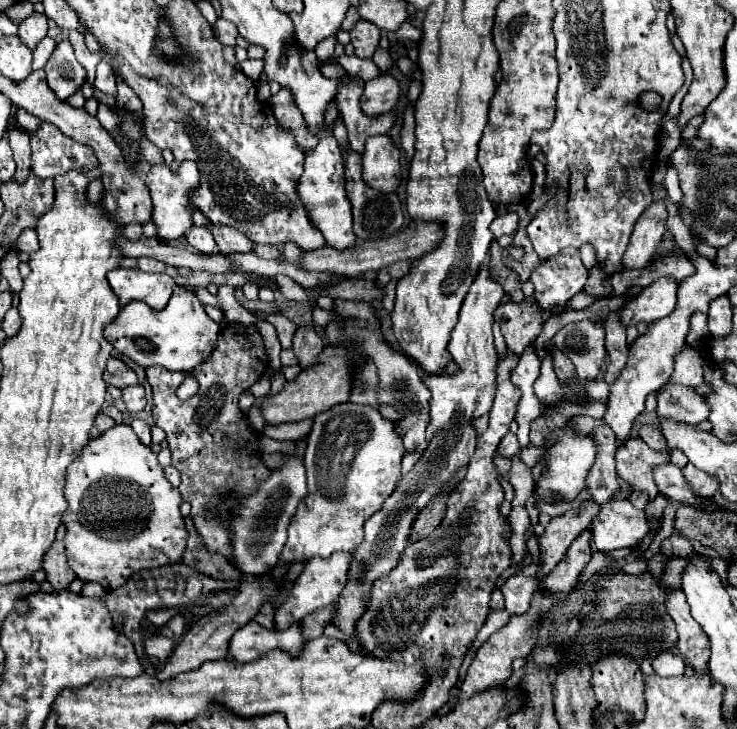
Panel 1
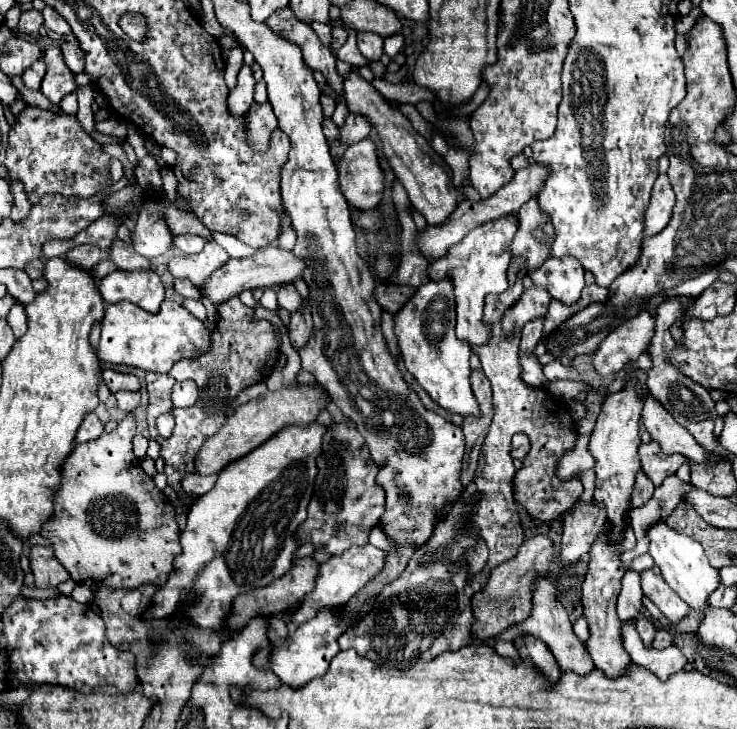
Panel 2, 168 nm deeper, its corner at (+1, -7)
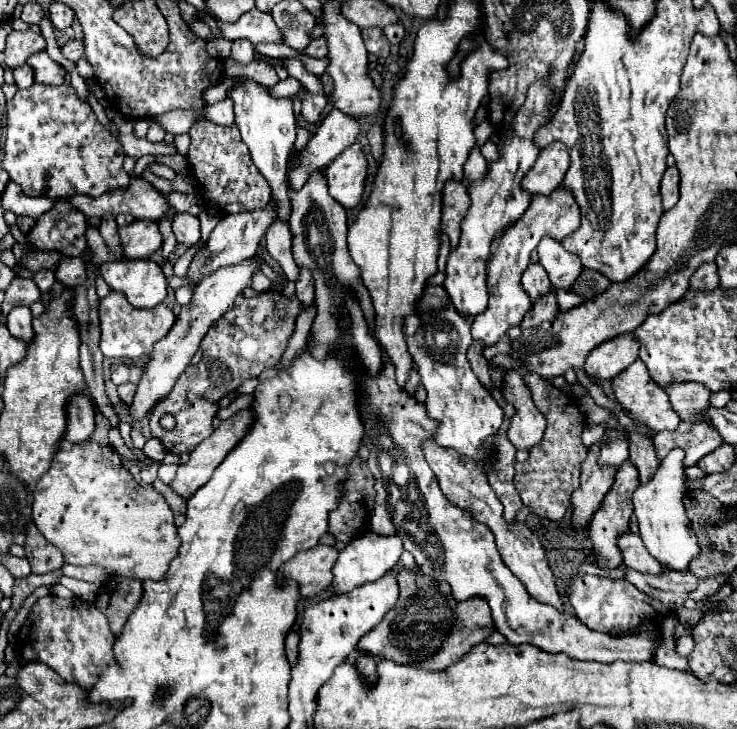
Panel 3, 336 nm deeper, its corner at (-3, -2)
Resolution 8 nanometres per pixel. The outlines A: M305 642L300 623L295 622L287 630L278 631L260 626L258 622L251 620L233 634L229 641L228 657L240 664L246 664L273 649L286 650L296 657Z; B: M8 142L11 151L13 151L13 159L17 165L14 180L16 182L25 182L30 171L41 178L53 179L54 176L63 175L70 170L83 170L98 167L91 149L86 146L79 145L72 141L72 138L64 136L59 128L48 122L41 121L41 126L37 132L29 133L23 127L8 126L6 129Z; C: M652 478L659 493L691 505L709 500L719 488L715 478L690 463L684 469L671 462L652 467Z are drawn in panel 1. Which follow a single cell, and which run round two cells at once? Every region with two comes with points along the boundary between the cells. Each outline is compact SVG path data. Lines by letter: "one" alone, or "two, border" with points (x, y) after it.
A: one
B: two, border (31, 133), (29, 140), (31, 170)
C: two, border (682, 469), (682, 477), (688, 487), (696, 495), (705, 499)

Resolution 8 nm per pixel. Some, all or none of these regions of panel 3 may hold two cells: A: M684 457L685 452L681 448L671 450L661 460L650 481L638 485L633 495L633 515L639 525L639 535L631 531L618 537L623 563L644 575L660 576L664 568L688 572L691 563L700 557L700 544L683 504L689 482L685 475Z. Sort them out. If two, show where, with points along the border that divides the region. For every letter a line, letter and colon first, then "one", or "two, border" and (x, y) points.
A: two, border (639, 534), (646, 550), (664, 567)

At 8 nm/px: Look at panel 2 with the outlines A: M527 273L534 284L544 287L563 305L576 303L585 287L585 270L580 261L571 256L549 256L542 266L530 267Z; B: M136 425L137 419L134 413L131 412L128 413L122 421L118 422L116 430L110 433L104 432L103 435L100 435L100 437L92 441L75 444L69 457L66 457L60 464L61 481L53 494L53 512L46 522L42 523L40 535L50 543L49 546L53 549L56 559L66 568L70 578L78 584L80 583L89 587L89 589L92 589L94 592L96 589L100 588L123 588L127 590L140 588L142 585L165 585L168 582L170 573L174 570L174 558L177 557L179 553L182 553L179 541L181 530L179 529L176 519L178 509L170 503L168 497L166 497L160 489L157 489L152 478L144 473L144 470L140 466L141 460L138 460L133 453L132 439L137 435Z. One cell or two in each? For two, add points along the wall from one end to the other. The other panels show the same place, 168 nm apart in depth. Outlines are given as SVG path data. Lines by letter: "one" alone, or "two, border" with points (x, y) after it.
A: one
B: one

